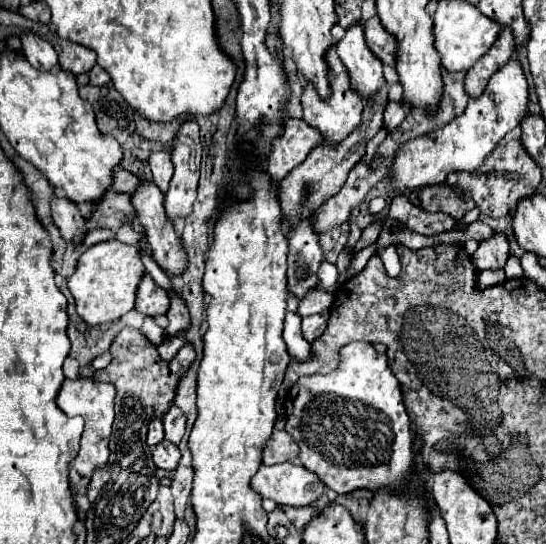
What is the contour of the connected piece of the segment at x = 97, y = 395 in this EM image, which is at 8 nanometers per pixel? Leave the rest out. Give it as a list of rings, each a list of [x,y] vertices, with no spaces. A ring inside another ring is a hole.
[[[77,377],[77,379],[65,379],[59,395],[57,395],[57,407],[61,411],[67,411],[69,417],[81,415],[85,419],[85,431],[81,437],[81,445],[77,451],[77,457],[73,459],[73,467],[85,475],[91,477],[91,473],[99,467],[103,467],[109,459],[109,435],[111,425],[115,419],[115,387],[111,383],[97,383],[89,377]]]

